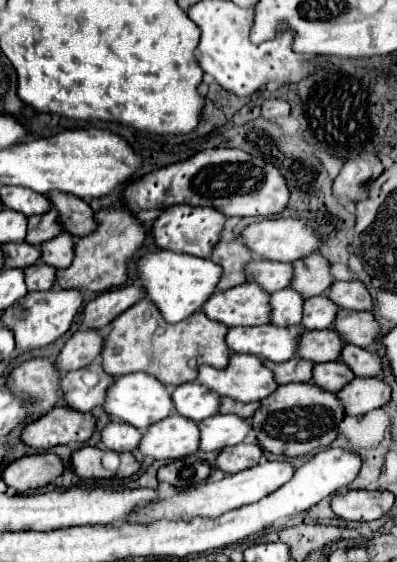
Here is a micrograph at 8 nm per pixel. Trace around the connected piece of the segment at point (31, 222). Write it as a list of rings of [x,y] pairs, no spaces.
[[[50,209],[50,213],[38,215],[38,217],[28,217],[28,235],[26,235],[26,243],[40,247],[44,241],[50,241],[54,237],[58,237],[64,231],[58,211]]]

